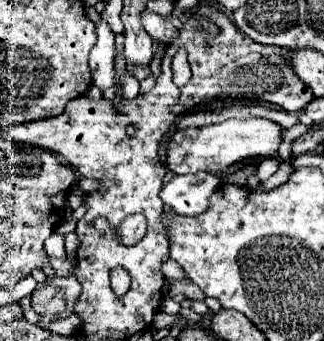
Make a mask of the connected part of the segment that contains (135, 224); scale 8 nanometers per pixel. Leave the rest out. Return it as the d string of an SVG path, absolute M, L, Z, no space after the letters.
M132 215L130 219L124 219L124 223L118 227L118 235L124 245L134 245L147 230L147 221L140 215Z

